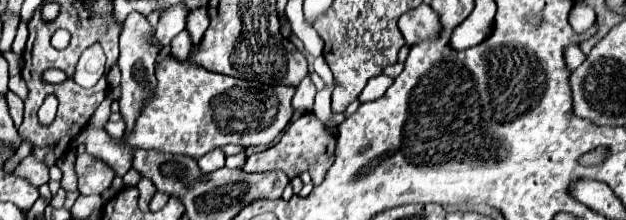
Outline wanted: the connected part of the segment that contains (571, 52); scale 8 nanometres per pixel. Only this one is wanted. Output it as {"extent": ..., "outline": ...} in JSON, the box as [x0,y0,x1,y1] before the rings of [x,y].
{"extent":[565,44,587,70],"outline":[[[575,44],[575,46],[571,46],[567,52],[565,52],[567,56],[565,56],[565,60],[567,60],[567,68],[569,70],[575,70],[579,64],[583,64],[583,60],[587,58],[583,52],[581,52],[581,48]]]}

